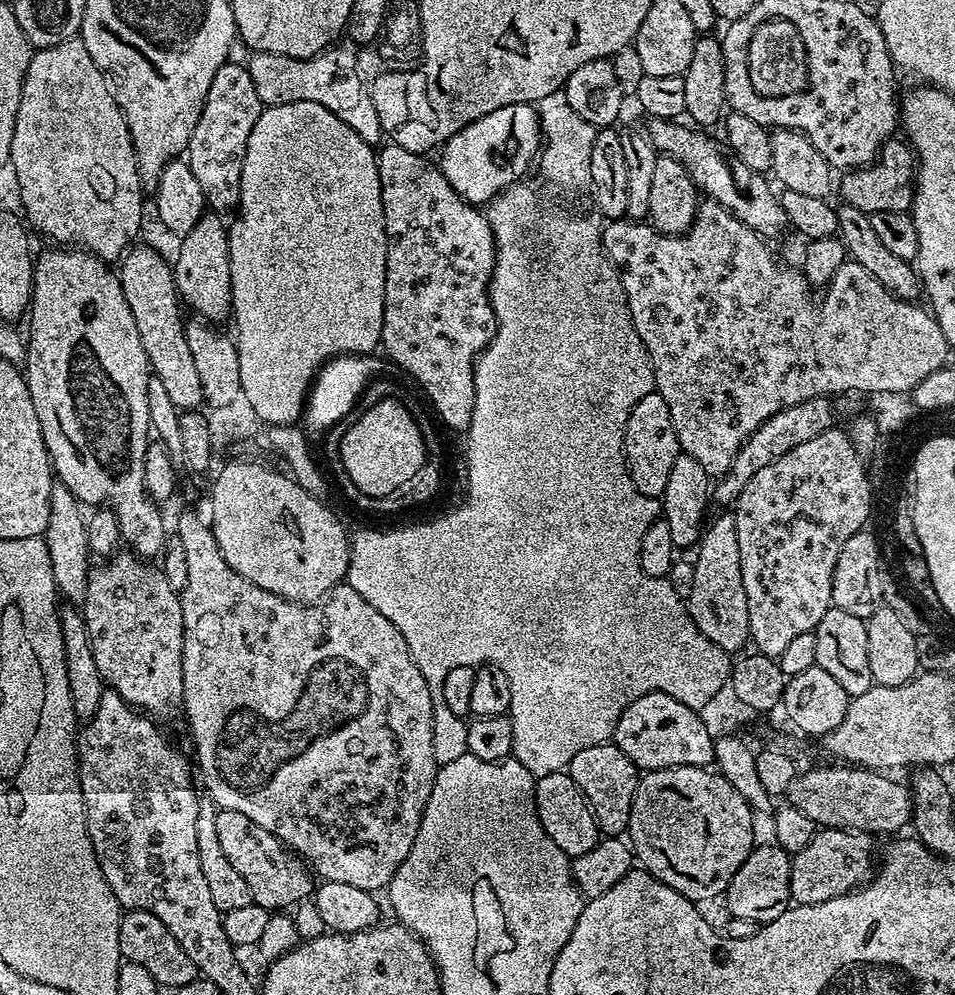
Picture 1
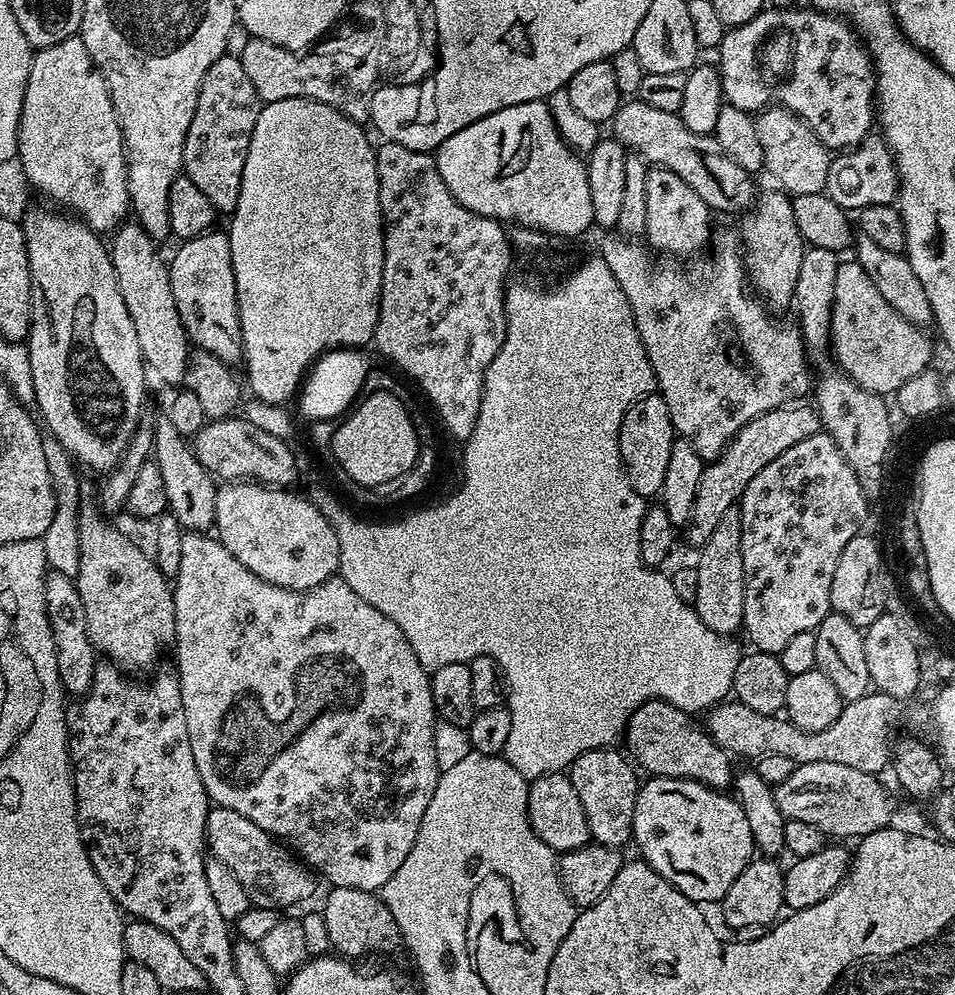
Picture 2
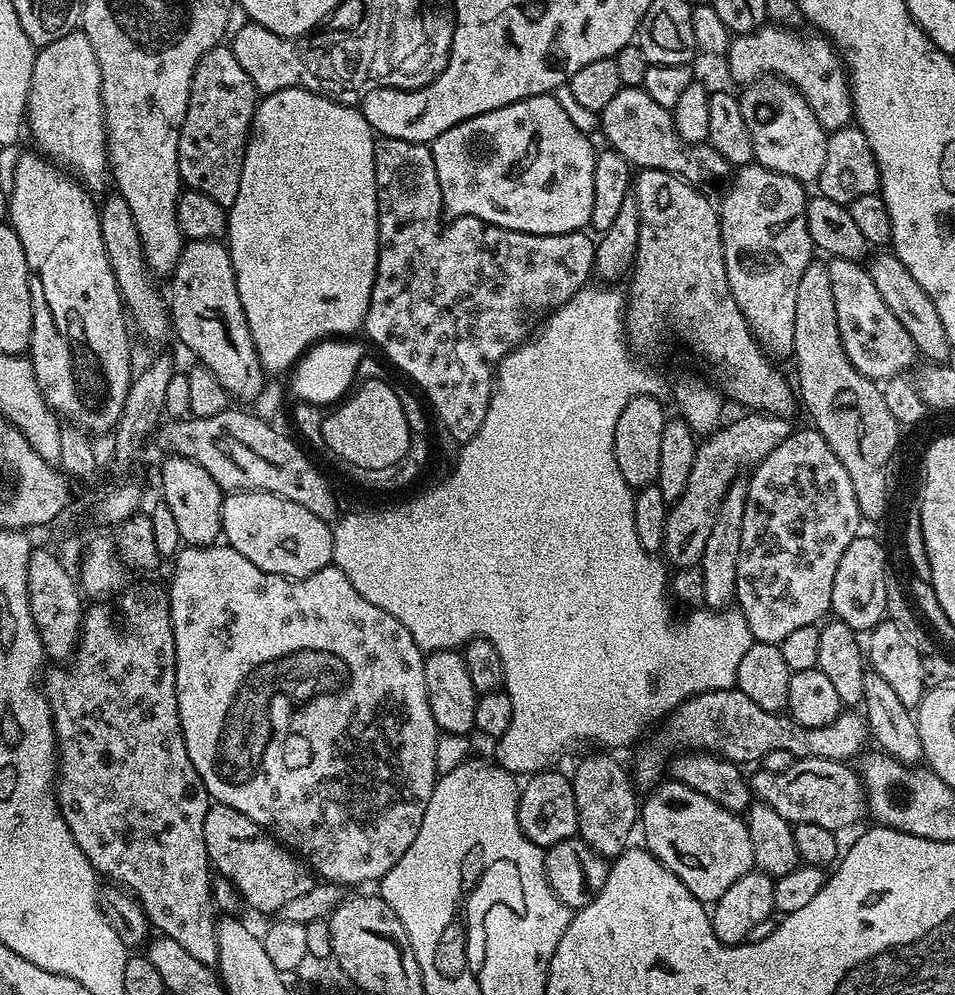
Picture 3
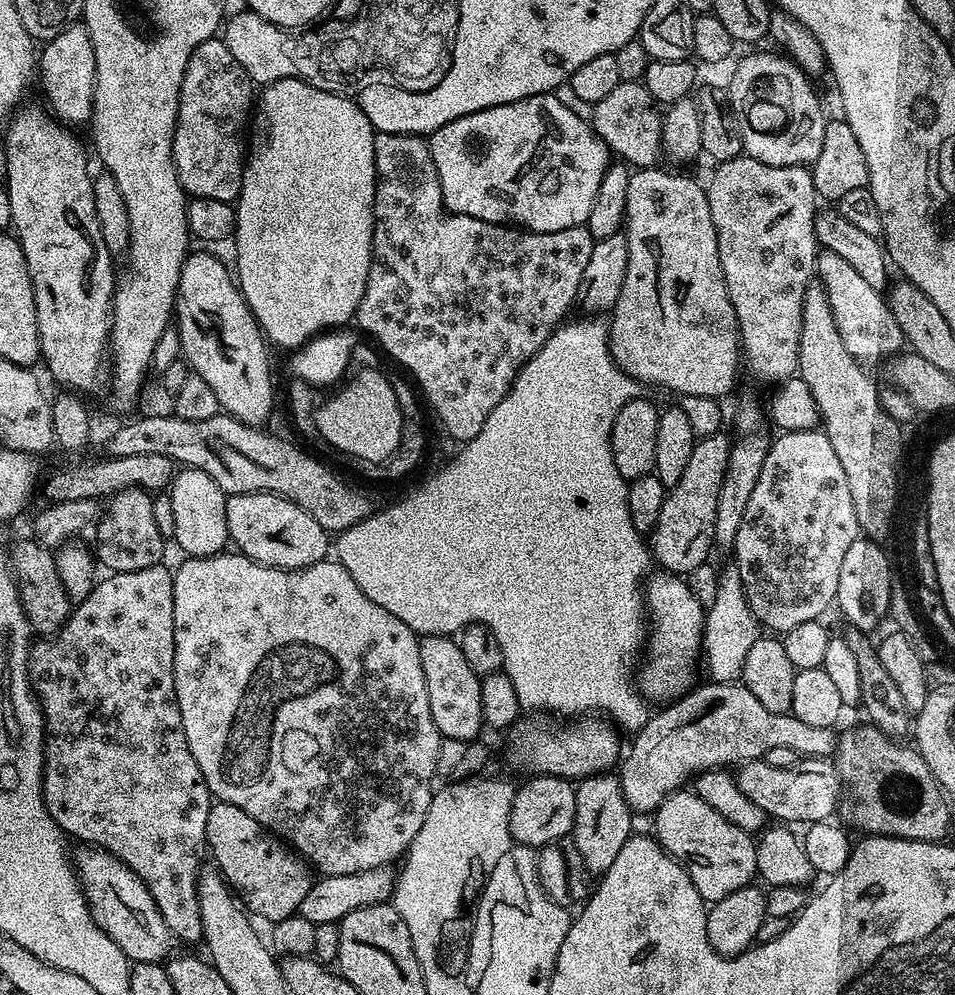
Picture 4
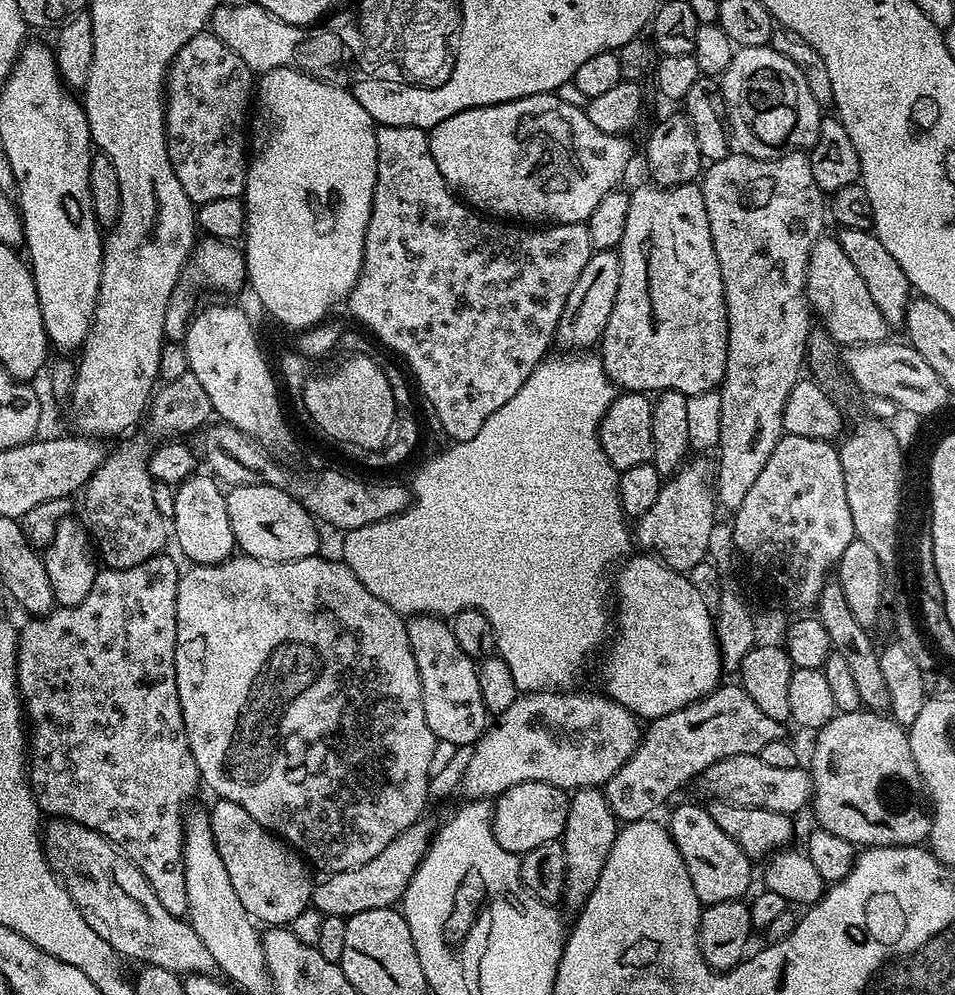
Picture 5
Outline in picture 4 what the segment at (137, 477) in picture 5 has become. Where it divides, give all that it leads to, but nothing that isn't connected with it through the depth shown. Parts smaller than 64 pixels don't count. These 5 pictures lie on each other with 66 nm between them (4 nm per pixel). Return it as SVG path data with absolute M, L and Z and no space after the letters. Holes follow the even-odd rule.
M124 490L119 494L113 495L110 503L112 503L112 512L105 511L101 515L100 520L94 525L96 540L100 543L100 545L94 548L95 559L103 567L105 564L109 573L143 570L161 563L165 559L164 544L166 544L166 538L154 523L154 514L152 513L149 497L140 490Z

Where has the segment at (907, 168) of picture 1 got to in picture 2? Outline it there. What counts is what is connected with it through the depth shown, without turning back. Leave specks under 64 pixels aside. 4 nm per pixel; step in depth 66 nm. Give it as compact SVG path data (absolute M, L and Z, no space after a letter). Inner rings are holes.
M869 134L855 148L841 151L830 159L824 192L845 210L859 210L866 206L893 203L899 191L900 175L896 172L896 160L879 135Z

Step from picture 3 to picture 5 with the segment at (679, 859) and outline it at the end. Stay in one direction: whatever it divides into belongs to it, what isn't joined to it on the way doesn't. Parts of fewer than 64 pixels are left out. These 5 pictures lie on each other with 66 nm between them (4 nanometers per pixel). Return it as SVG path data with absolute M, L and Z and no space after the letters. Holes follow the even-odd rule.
M696 804L682 805L672 816L670 831L672 840L686 862L701 905L730 902L748 896L746 894L752 884L753 861L740 848L738 842L714 822L707 807L699 808Z

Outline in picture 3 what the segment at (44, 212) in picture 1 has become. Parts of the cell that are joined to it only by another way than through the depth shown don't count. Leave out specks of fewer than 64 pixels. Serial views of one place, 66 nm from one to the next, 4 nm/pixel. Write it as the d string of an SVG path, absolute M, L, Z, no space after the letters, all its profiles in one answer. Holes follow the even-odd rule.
M84 31L62 34L58 42L50 42L37 51L34 70L30 74L26 128L32 131L32 140L37 144L33 145L40 155L75 176L89 192L100 194L107 184L109 187L108 128L104 125L102 74L98 70L98 58L94 58L94 46L90 46L90 38L86 38Z

